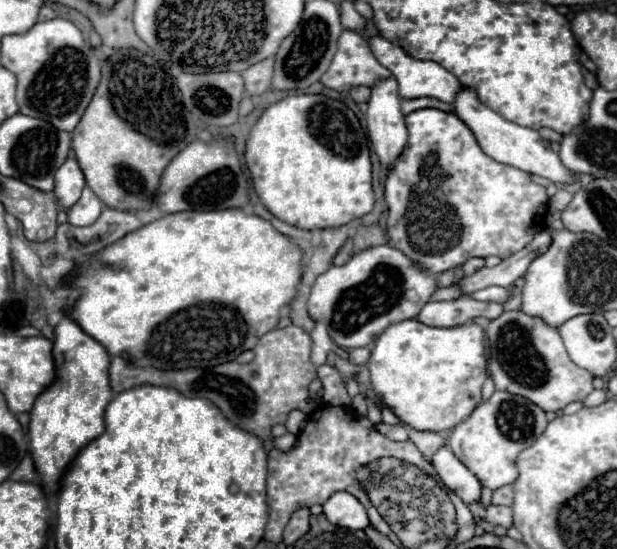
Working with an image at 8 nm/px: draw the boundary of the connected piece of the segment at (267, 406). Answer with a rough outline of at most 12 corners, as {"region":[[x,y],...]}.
{"region":[[311,336],[259,338],[249,364],[209,370],[109,364],[115,394],[141,384],[211,400],[237,428],[271,438],[311,414]]}

